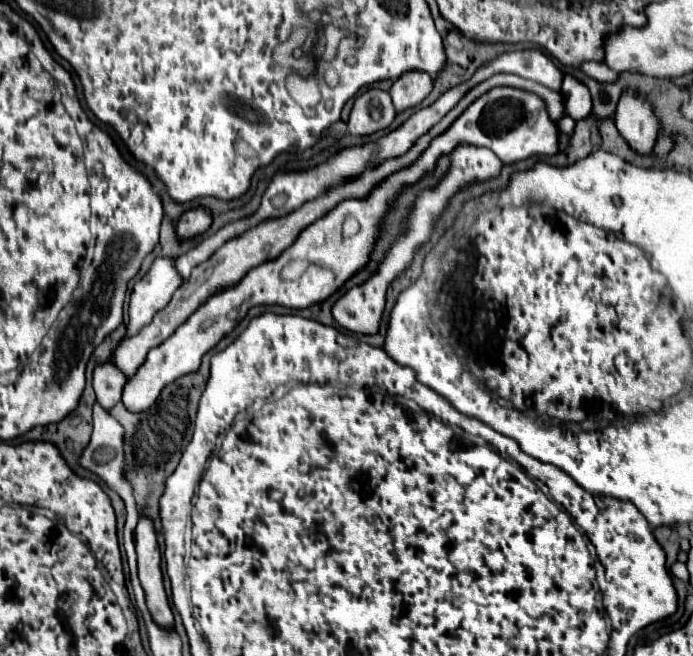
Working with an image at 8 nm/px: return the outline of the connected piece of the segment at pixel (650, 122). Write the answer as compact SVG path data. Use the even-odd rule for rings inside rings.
M625 92L617 106L615 124L631 150L637 154L651 154L661 126L657 116L651 112L651 106L643 98Z

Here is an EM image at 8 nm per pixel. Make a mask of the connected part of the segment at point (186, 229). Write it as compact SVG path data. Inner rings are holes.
M195 208L195 210L189 210L185 212L179 222L175 224L175 232L177 232L177 240L183 242L183 240L189 240L193 236L199 236L203 234L207 228L211 226L211 216L207 210L203 208Z

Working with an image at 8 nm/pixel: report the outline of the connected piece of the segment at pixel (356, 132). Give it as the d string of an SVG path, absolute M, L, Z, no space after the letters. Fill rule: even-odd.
M371 88L361 94L349 116L349 134L351 136L371 136L379 130L385 130L395 118L395 108L389 92Z

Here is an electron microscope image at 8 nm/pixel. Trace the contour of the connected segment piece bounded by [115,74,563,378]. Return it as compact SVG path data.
M497 74L497 76L493 76L493 78L489 78L489 80L485 80L485 82L481 82L479 86L475 86L435 128L431 128L423 138L419 138L403 156L397 156L397 158L391 158L391 160L385 160L385 162L381 162L381 164L377 164L375 168L371 168L371 170L365 170L361 176L357 176L357 178L353 178L353 180L349 180L349 182L343 182L343 184L339 184L339 186L335 186L335 188L331 188L325 196L321 196L321 198L317 198L317 200L313 200L313 202L307 202L305 206L301 206L299 210L295 210L295 212L291 212L289 216L285 216L285 218L277 218L277 220L265 220L265 222L261 222L259 226L255 226L255 228L251 228L251 230L247 230L245 234L241 234L241 236L237 236L237 238L233 238L233 240L229 240L229 242L225 242L223 244L223 248L219 248L219 252L215 252L205 264L199 264L199 266L195 266L195 270L191 272L191 278L189 278L189 282L185 284L181 284L177 290L175 290L175 294L173 294L173 298L171 298L171 302L163 308L163 310L159 310L157 314L155 314L155 318L153 318L153 322L151 324L147 324L137 336L131 336L131 338L127 338L127 340L123 340L119 346L117 346L117 350L115 350L115 366L127 376L127 378L131 378L137 370L139 370L139 366L145 362L145 358L147 358L147 352L153 348L153 346L159 346L163 340L167 340L201 304L205 304L211 296L215 296L217 292L221 292L221 290L225 290L225 288L229 288L229 286L235 286L251 268L255 268L255 266L259 266L259 264L263 264L263 262L267 262L267 260L273 260L273 258L277 258L287 246L291 246L293 242L295 242L295 238L301 234L301 230L305 230L309 224L313 224L315 220L319 220L323 214L327 214L329 210L333 210L343 198L363 198L363 194L367 194L367 190L371 190L371 186L375 186L375 182L383 182L383 178L387 178L387 174L393 174L395 170L401 170L403 166L407 166L409 162L413 162L427 146L429 146L429 142L433 140L433 138L437 138L439 134L443 134L443 130L447 130L447 126L451 126L451 122L455 122L455 118L459 118L459 114L463 114L463 110L467 110L467 106L469 106L469 102L471 100L475 100L475 98L479 98L479 94L487 94L487 90L493 90L495 86L513 86L513 88L521 88L521 90L527 90L527 92L533 92L533 94L539 94L539 98L543 98L543 102L545 102L545 106L547 106L547 114L549 114L549 118L551 120L559 120L559 118L563 118L563 98L561 98L561 94L559 92L553 92L553 90L549 90L549 88L545 88L545 86L541 86L541 84L537 84L537 82L529 82L529 80L525 80L525 78L519 78L519 76L515 76L515 74Z

